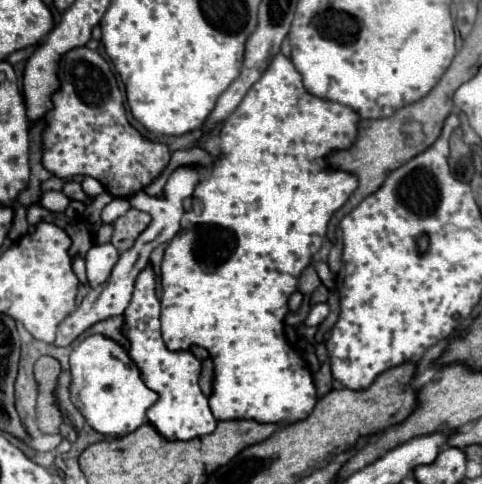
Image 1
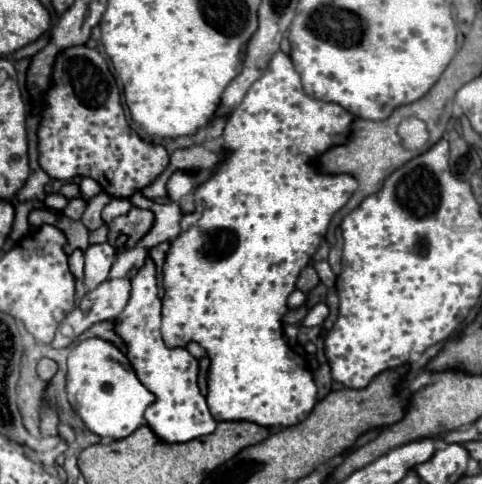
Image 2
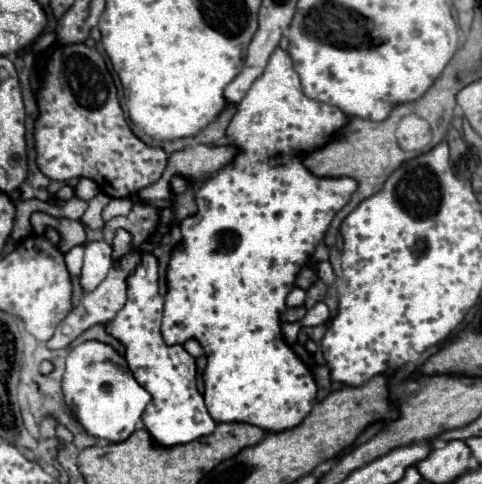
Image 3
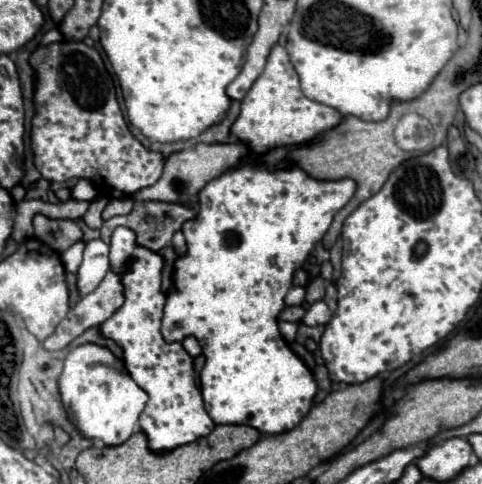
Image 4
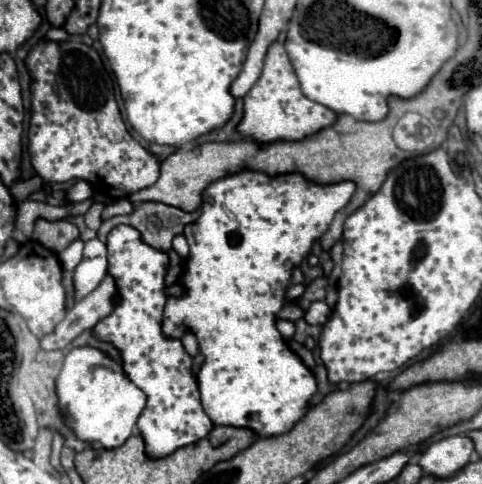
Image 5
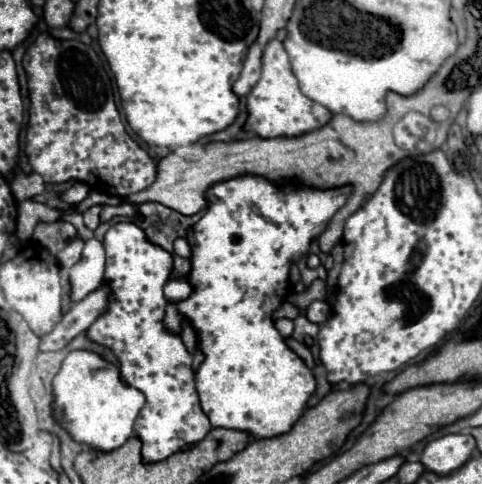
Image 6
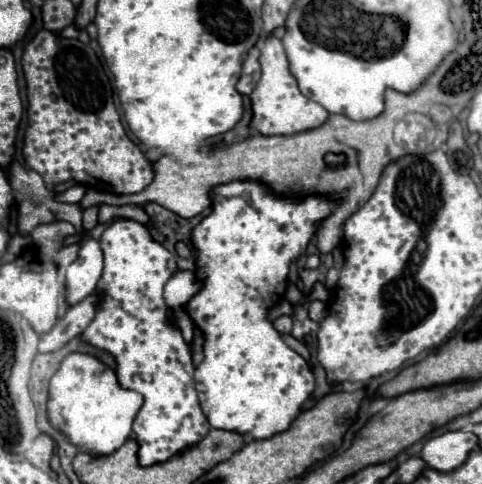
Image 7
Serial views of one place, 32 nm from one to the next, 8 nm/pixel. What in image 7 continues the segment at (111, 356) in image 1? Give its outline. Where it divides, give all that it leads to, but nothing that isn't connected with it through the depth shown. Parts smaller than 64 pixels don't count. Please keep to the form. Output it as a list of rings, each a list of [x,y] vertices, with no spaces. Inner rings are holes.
[[[68,354],[58,372],[50,378],[50,386],[48,386],[48,402],[46,402],[46,412],[48,412],[48,422],[60,430],[62,434],[66,434],[66,438],[70,440],[70,444],[74,446],[82,446],[88,452],[92,452],[92,456],[108,456],[112,452],[116,452],[116,448],[120,448],[132,432],[132,422],[142,406],[144,398],[138,392],[132,390],[124,390],[118,380],[116,380],[116,372],[110,370],[108,366],[104,366],[100,360],[96,360],[90,354]]]

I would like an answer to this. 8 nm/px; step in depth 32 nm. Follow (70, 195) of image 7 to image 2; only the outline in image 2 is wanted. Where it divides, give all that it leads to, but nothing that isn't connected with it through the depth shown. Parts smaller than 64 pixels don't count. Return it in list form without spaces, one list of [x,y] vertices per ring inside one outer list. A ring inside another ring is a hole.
[[[82,178],[82,182],[80,182],[80,196],[82,196],[84,200],[94,198],[98,192],[100,192],[100,186],[98,186],[96,180],[92,180],[92,178]]]

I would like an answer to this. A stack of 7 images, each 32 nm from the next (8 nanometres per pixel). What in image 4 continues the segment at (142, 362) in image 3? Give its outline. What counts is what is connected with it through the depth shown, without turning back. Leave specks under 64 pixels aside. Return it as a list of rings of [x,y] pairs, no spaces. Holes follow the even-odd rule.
[[[118,226],[110,238],[110,268],[120,276],[124,286],[124,304],[98,328],[104,338],[114,340],[122,348],[128,374],[150,396],[140,414],[140,428],[148,436],[148,448],[152,448],[152,452],[170,452],[172,448],[208,436],[214,422],[206,414],[196,386],[194,360],[180,342],[166,342],[160,334],[162,308],[166,302],[166,294],[162,292],[164,258],[140,246],[134,230]]]

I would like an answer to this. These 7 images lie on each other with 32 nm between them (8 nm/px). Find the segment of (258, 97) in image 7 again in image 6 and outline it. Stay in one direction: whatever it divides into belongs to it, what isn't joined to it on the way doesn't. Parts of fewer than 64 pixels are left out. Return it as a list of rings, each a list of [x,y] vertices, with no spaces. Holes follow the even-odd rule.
[[[272,38],[264,46],[264,56],[262,56],[262,78],[258,84],[252,88],[248,94],[248,122],[246,130],[254,130],[262,138],[272,138],[272,136],[300,136],[304,132],[312,132],[316,128],[322,128],[332,114],[322,106],[306,98],[300,88],[298,80],[292,74],[288,54],[282,46],[280,40]]]

